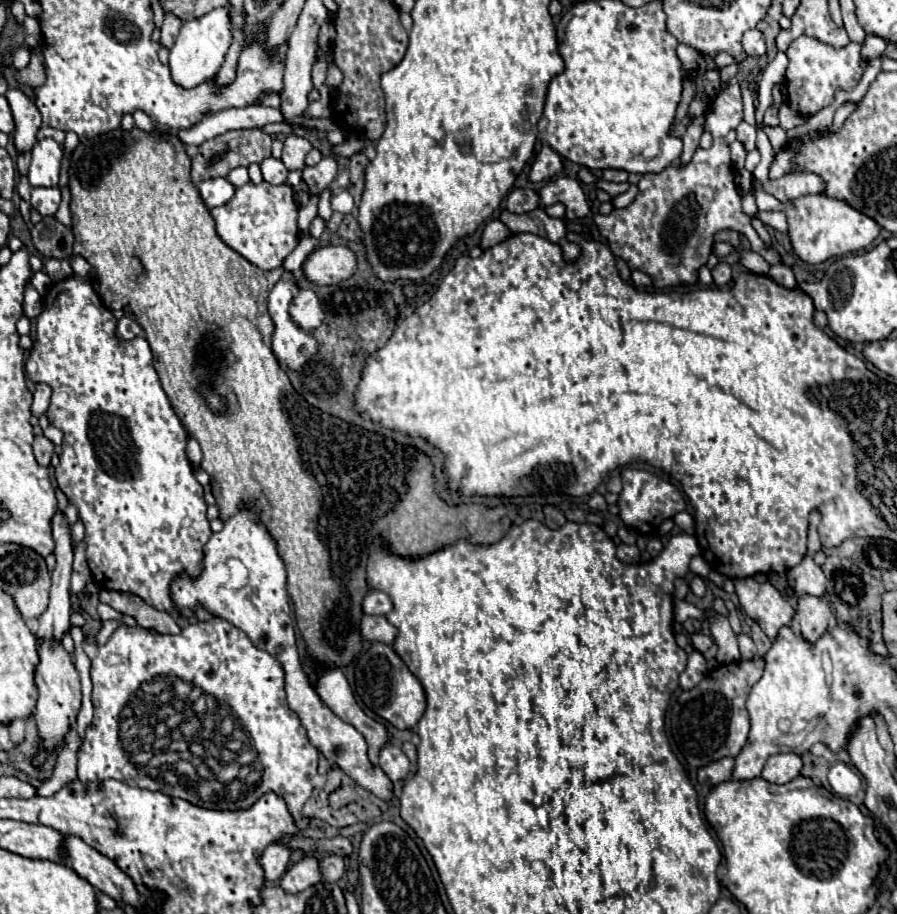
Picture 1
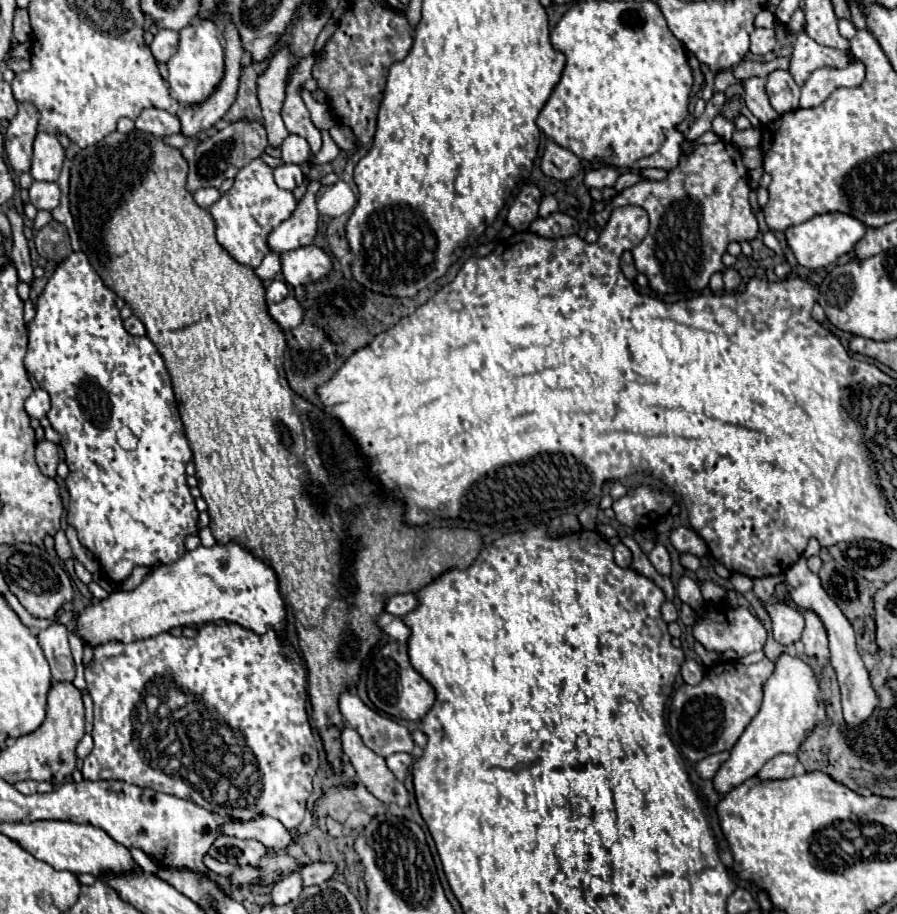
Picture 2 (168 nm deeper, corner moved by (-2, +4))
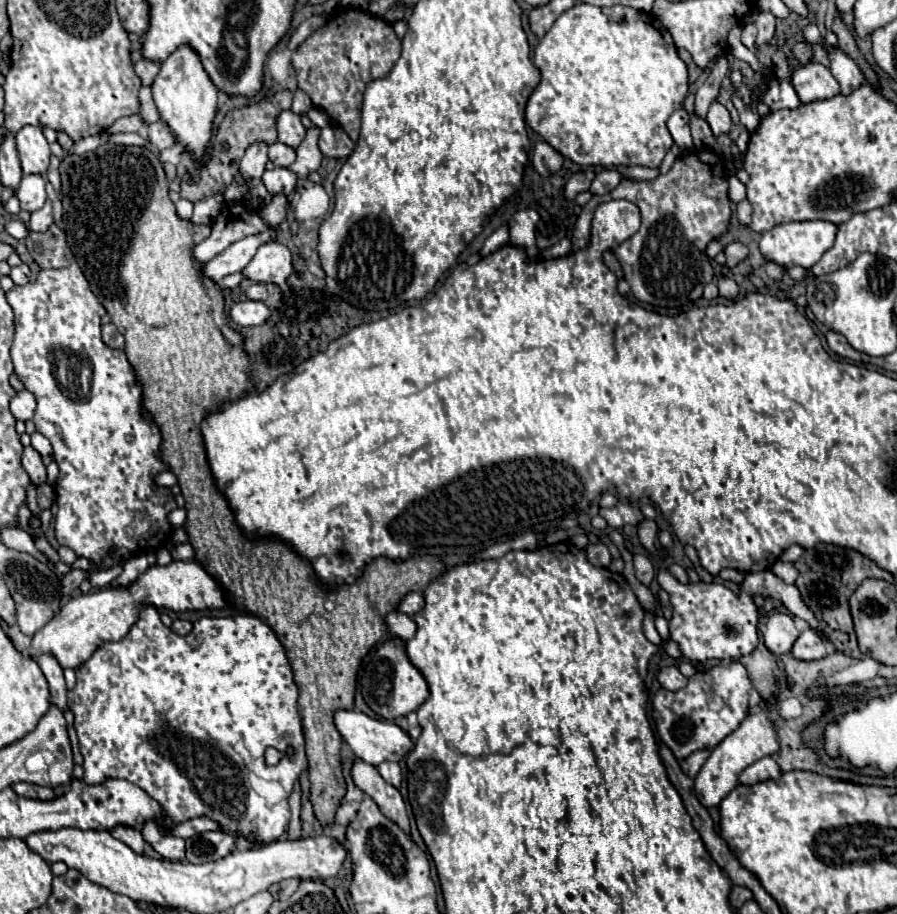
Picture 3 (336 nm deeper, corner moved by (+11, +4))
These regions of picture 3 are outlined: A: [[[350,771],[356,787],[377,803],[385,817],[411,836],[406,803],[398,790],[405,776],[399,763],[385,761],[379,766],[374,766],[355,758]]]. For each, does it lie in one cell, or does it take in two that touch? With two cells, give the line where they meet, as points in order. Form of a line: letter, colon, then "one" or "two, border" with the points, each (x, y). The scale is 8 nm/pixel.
A: two, border (376, 766), (376, 770), (390, 784), (397, 788)

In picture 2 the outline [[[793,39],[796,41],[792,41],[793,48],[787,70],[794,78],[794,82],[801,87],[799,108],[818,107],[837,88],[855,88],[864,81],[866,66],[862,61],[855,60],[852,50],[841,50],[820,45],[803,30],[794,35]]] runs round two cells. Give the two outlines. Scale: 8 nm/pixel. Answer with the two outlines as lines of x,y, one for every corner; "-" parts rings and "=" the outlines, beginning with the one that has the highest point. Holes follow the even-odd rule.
803,30
794,35
793,48
789,57
790,75
799,87
803,87
809,75
821,67
845,69
855,61
852,50
841,50
820,45
=
855,60
845,69
821,67
809,75
801,88
799,108
818,107
830,97
837,88
855,88
861,85
866,75
866,66

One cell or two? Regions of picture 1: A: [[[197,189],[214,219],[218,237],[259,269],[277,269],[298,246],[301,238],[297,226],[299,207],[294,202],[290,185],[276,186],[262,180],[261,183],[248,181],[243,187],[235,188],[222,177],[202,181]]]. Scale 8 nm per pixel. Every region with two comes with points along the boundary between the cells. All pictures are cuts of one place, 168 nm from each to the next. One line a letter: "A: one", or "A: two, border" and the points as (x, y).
A: two, border (235, 188), (233, 195), (224, 204), (209, 210)

